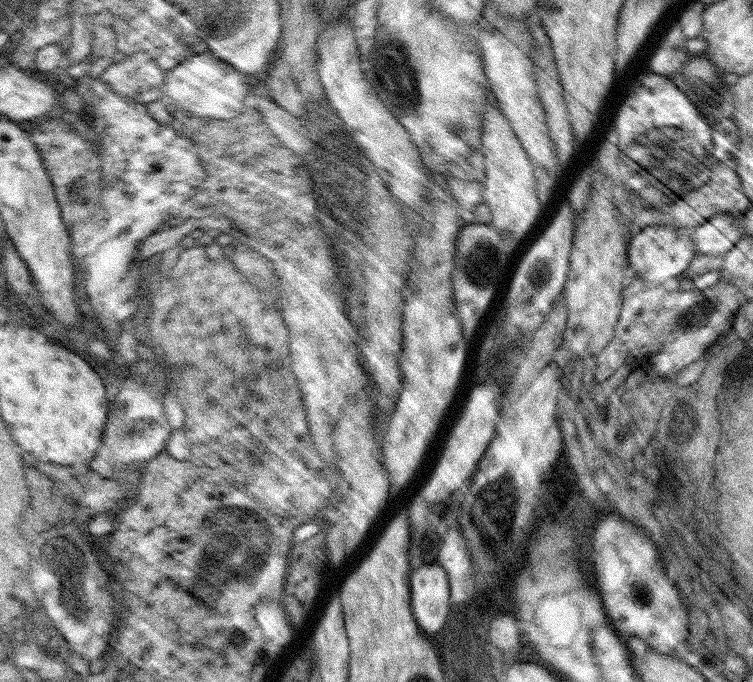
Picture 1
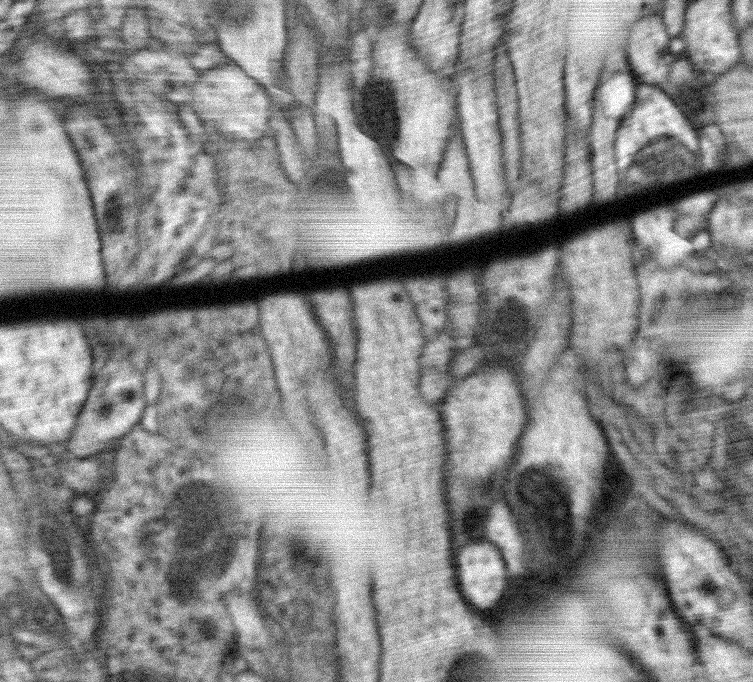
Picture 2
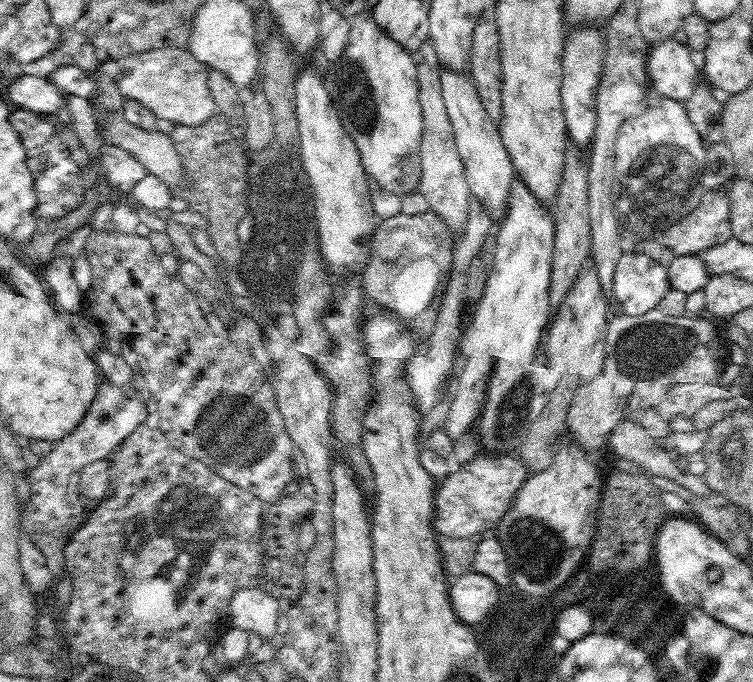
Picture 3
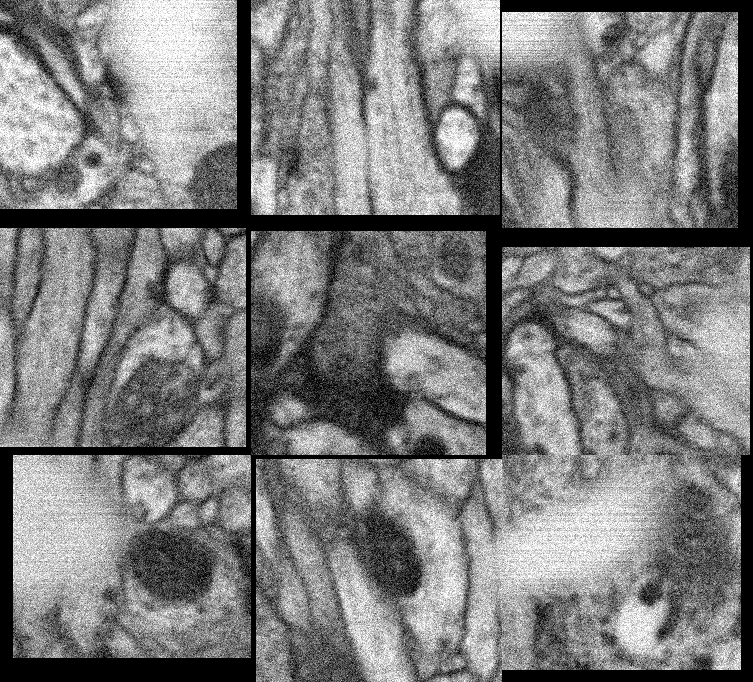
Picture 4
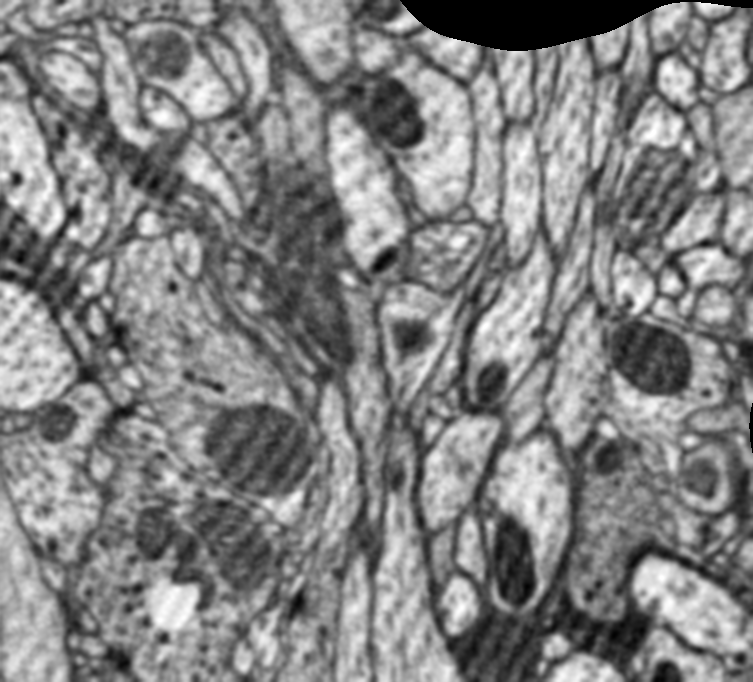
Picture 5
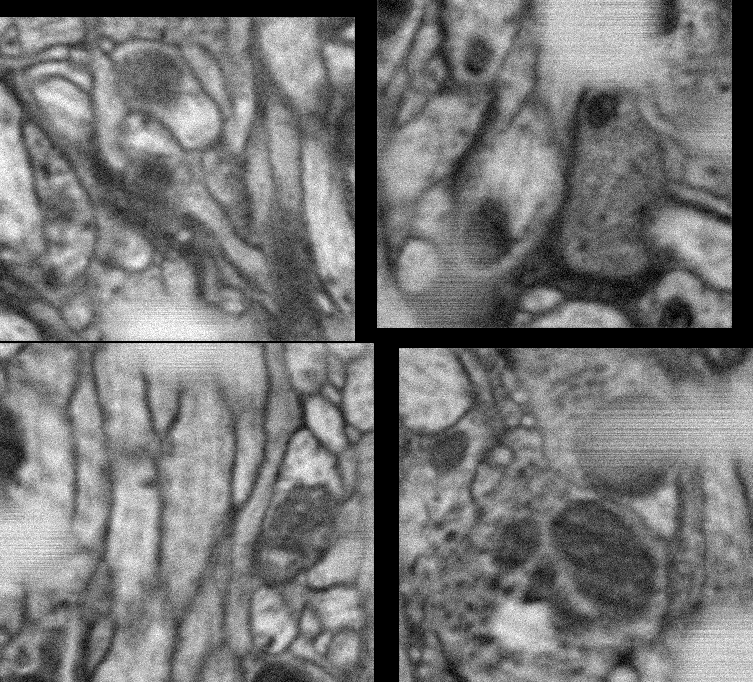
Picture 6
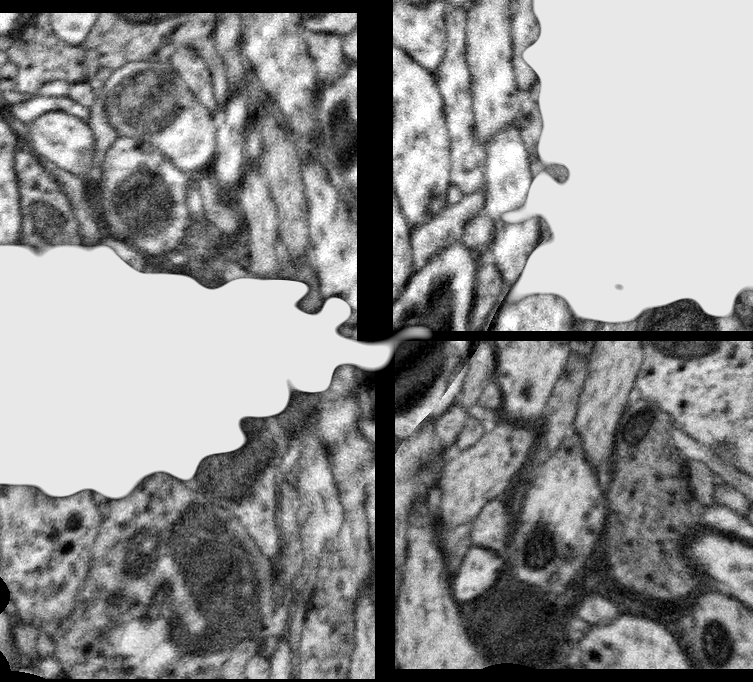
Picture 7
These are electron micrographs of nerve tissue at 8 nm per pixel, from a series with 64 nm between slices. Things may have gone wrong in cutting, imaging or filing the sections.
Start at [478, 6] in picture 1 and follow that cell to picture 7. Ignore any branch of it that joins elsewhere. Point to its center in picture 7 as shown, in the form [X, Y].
[421, 31]

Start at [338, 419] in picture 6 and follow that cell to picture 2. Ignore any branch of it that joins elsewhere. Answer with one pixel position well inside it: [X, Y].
[648, 46]

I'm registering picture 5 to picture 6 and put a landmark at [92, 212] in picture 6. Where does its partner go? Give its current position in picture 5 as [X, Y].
[107, 183]

